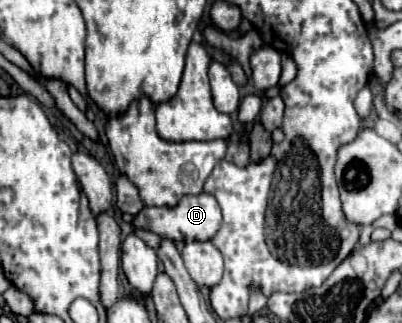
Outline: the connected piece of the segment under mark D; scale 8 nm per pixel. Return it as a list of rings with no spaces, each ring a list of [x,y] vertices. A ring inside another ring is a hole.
[[[199,193],[199,195],[185,195],[175,207],[143,207],[135,219],[133,219],[135,229],[145,229],[153,231],[163,239],[169,241],[209,241],[221,227],[221,211],[217,205],[217,199],[209,193]]]

